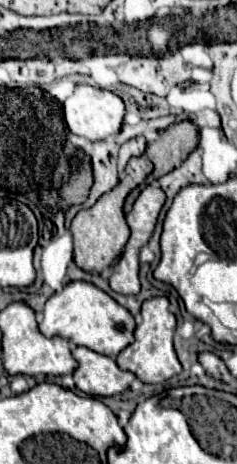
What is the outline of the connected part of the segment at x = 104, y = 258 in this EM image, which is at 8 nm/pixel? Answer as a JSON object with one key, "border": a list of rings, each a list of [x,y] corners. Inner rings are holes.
{"border":[[[147,155],[133,157],[127,163],[125,177],[117,183],[117,187],[111,189],[111,193],[105,193],[103,197],[99,197],[99,201],[91,209],[83,209],[75,215],[75,219],[71,221],[71,233],[73,233],[77,267],[81,267],[87,273],[99,273],[99,271],[107,269],[115,261],[115,257],[123,251],[123,247],[129,239],[129,225],[125,221],[123,201],[131,189],[135,189],[137,185],[143,183],[143,179],[151,173],[151,169],[153,169],[153,163],[147,159]]]}

